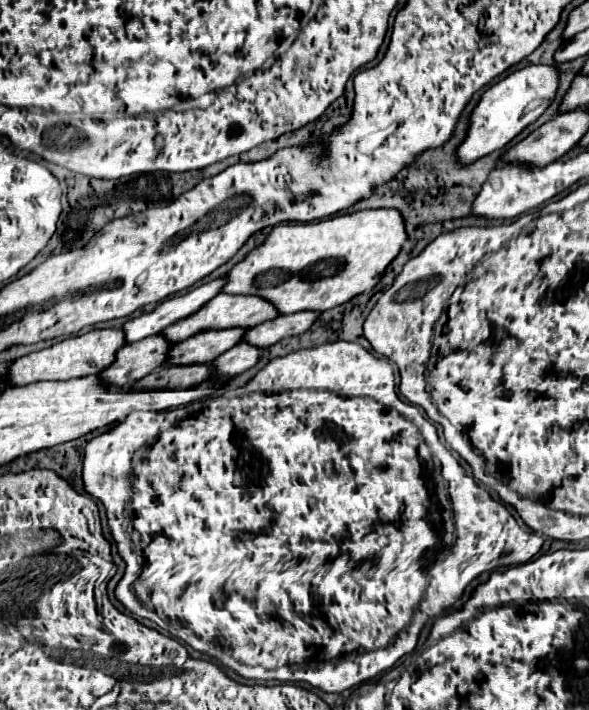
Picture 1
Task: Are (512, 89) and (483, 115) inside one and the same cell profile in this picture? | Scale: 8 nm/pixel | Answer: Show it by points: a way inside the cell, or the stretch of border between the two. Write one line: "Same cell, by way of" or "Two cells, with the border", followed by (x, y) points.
Same cell, by way of (487, 111)

